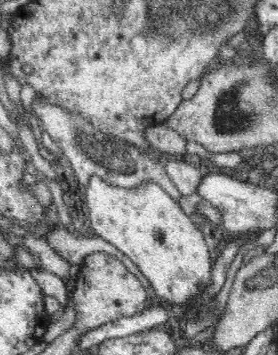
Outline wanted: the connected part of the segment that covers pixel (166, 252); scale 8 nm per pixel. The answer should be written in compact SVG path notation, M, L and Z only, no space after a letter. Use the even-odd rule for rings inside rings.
M93 175L88 182L88 186L86 187L86 202L88 203L89 208L89 218L90 218L90 228L94 231L94 234L97 236L101 236L103 240L107 240L116 246L127 258L130 258L136 265L137 268L143 273L143 276L151 283L151 289L155 291L155 294L159 296L159 298L165 298L167 302L170 302L172 305L183 305L185 307L185 319L183 323L189 318L197 318L199 315L204 312L209 312L211 310L212 305L215 303L215 298L211 298L211 302L207 302L207 304L198 304L198 296L202 293L202 290L207 288L207 286L211 286L211 256L209 255L209 248L205 243L205 239L203 239L203 234L201 230L193 223L193 220L183 212L181 206L171 195L163 190L161 186L153 183L153 181L149 181L139 185L134 189L127 189L119 186L113 186L109 184L103 179L100 179L98 176Z

